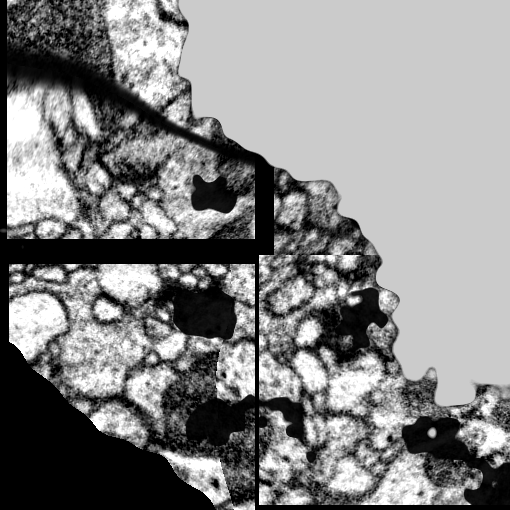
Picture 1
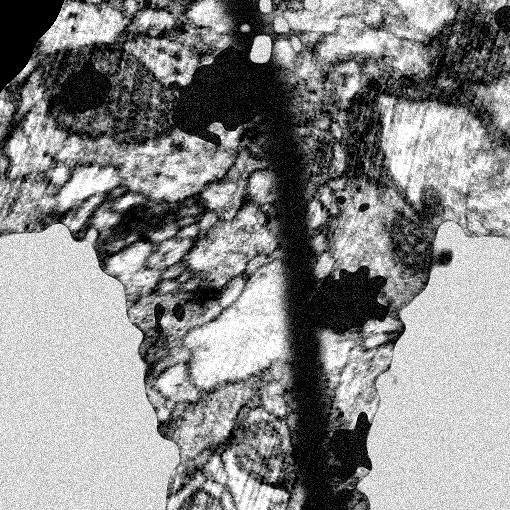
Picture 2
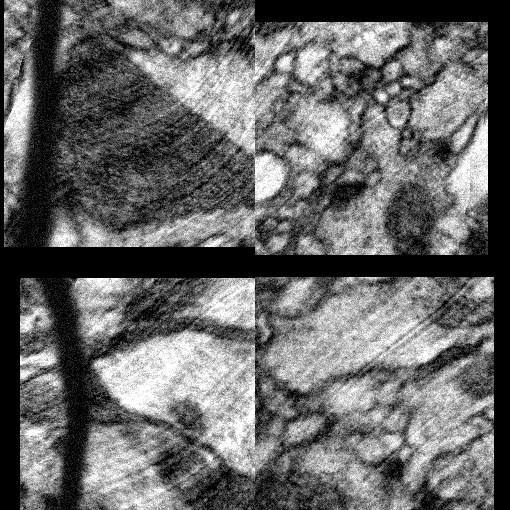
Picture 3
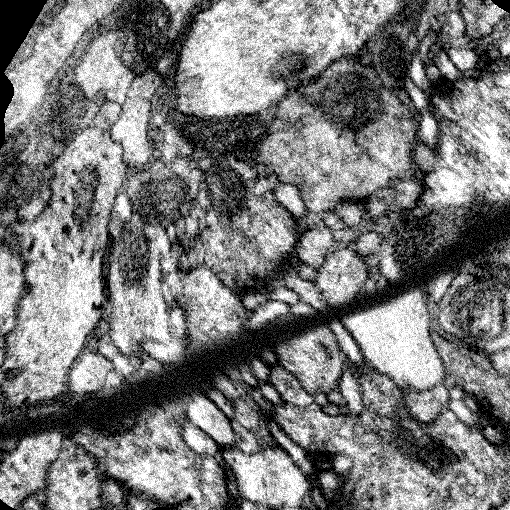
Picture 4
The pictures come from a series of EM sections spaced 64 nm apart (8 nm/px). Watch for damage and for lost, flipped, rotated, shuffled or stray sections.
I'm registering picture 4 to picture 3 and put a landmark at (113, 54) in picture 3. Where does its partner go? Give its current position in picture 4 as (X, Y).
(422, 221)

